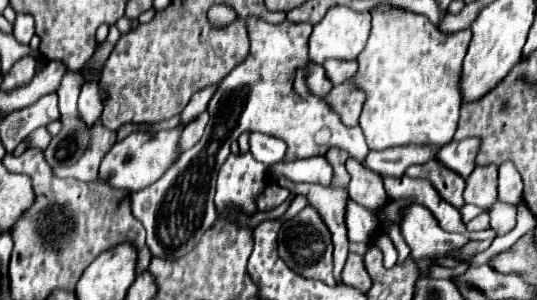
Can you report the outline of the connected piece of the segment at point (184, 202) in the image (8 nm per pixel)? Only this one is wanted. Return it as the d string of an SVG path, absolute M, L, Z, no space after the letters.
M246 19L246 23L250 37L248 57L218 83L206 109L210 121L202 139L182 153L156 183L130 195L132 215L142 221L146 229L146 245L152 257L178 259L190 253L202 239L204 231L218 219L214 207L216 175L224 159L230 155L230 143L244 131L258 131L282 139L288 147L288 155L284 157L286 163L326 155L332 147L348 151L358 161L370 151L358 125L342 125L330 105L308 91L308 39L312 25L288 21L272 25L262 19Z

